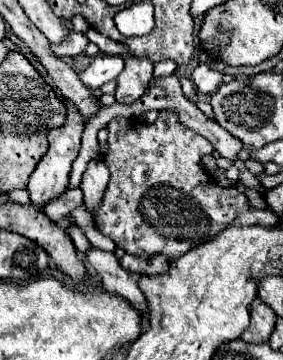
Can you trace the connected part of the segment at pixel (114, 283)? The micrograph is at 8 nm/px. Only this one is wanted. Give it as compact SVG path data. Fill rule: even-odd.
M90 248L86 252L86 260L90 262L92 270L98 272L106 292L112 292L112 294L118 294L120 298L126 298L126 302L130 306L134 306L140 314L148 312L146 298L144 298L142 290L138 288L140 274L124 270L112 252L104 252L98 248Z

